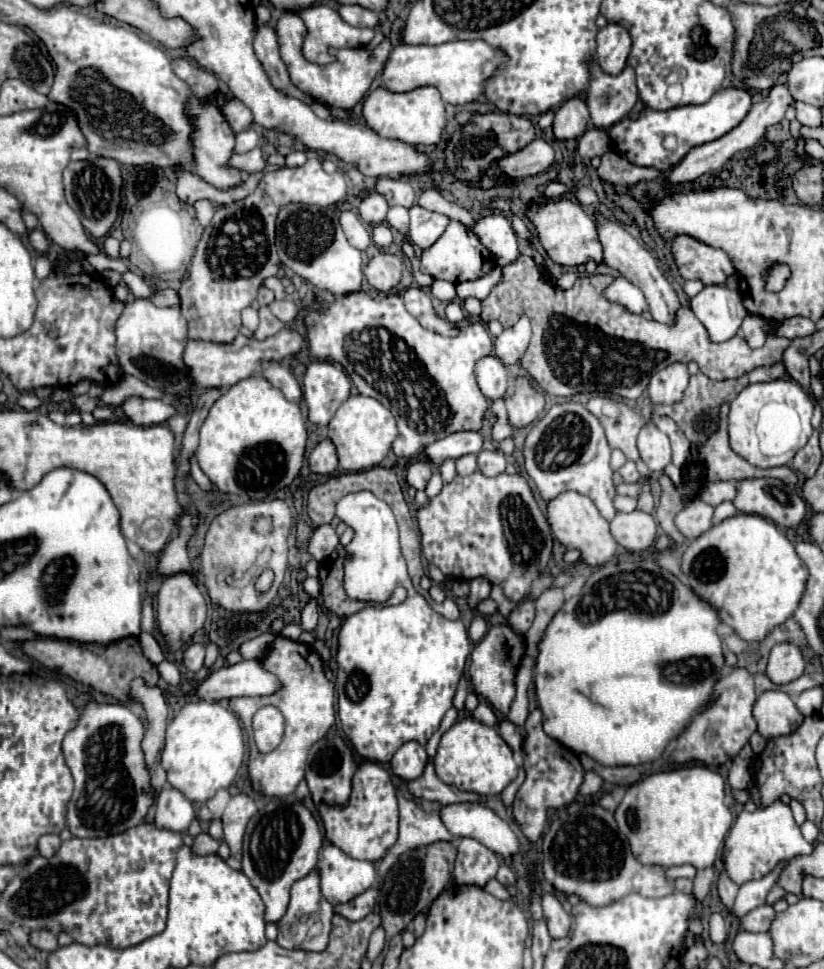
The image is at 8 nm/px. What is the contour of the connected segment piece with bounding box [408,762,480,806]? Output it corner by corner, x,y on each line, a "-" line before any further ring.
429,762
426,765
424,774
414,780
408,782
408,790
416,796
416,798
426,798
426,800
436,800
440,804
454,804
454,802
480,802
478,794
470,794
470,792
462,792
454,786
444,784
442,780
438,780
436,776
434,764

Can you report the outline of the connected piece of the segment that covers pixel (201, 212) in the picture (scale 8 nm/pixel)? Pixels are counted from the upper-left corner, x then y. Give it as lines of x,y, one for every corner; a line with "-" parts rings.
194,204
194,210
196,210
196,218
198,218
200,226
206,228
212,222
212,216
214,216
212,204

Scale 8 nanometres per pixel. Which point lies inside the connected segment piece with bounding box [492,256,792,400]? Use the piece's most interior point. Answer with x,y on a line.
622,350

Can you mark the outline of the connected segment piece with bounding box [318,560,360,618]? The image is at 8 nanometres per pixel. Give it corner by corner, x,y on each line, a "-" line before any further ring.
338,560
338,570
320,570
320,584
322,584
322,604
328,606
328,610
336,612
338,616
346,618
360,610
358,602
344,600
346,592
342,588
342,560

